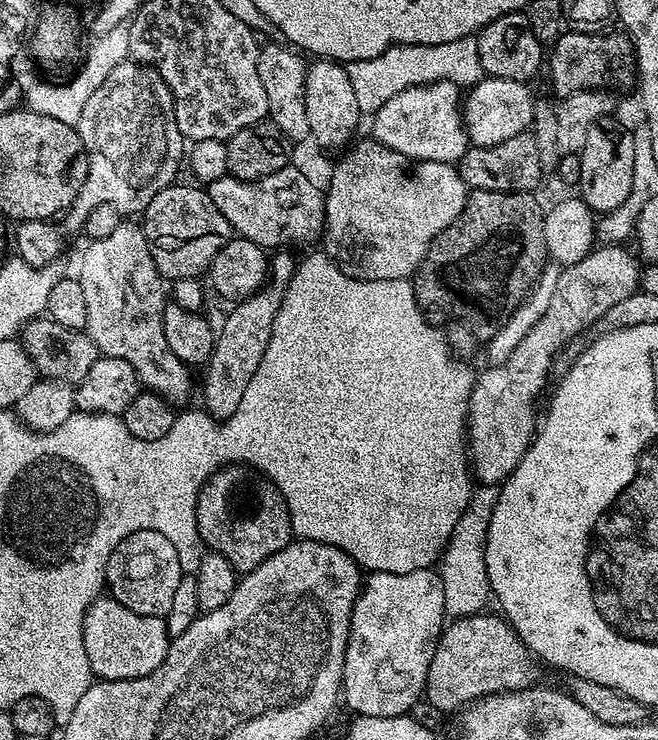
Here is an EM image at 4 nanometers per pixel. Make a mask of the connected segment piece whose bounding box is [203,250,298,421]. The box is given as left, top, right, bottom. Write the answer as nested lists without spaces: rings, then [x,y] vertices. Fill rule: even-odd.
[[[280,250],[271,257],[270,279],[263,288],[259,288],[252,296],[245,300],[235,301],[228,312],[228,317],[224,320],[224,325],[219,325],[216,332],[216,344],[212,348],[212,356],[208,359],[204,372],[204,404],[203,407],[216,417],[217,421],[224,420],[227,416],[232,416],[234,410],[238,410],[238,402],[242,402],[242,394],[246,394],[246,385],[250,383],[250,378],[254,378],[254,370],[258,370],[258,365],[262,363],[262,354],[266,354],[266,346],[270,346],[270,334],[274,330],[274,318],[282,306],[284,288],[288,285],[288,280],[294,278],[297,257],[291,256],[291,251]]]

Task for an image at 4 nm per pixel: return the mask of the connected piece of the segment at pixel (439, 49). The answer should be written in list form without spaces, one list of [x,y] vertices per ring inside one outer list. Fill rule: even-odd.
[[[476,36],[458,38],[441,44],[393,44],[378,58],[354,60],[347,65],[350,83],[361,113],[375,114],[394,94],[419,84],[433,84],[436,80],[453,80],[458,86],[471,86],[483,80],[486,73],[478,54]]]

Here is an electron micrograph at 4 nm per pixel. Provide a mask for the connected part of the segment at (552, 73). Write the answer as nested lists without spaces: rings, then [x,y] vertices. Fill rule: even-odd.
[[[565,30],[564,33],[561,34],[556,40],[556,43],[551,45],[550,51],[546,56],[546,72],[548,68],[548,80],[552,83],[552,92],[556,95],[556,98],[563,98],[572,92],[581,92],[582,90],[586,90],[587,88],[598,88],[603,89],[605,86],[612,86],[608,84],[617,84],[620,88],[628,88],[633,87],[634,81],[637,79],[636,74],[636,52],[632,49],[632,42],[628,39],[627,35],[621,34],[619,31],[612,32],[609,31],[607,34],[597,34],[596,32],[574,32],[571,30]]]

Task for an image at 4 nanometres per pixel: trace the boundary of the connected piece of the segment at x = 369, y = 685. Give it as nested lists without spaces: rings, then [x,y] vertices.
[[[423,568],[407,574],[369,573],[351,614],[346,662],[343,664],[342,698],[354,710],[353,713],[380,718],[407,715],[423,695],[430,661],[445,624],[444,587],[437,569]]]

